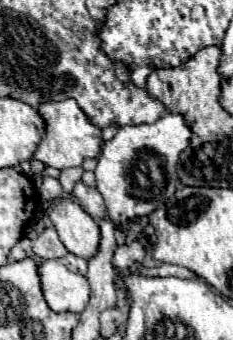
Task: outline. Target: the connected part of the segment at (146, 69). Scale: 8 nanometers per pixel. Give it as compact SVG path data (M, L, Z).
M149 65L135 67L135 69L131 71L131 81L133 81L137 87L145 87L145 81L147 81L147 77L149 77L151 71L153 71L153 67L149 67Z

